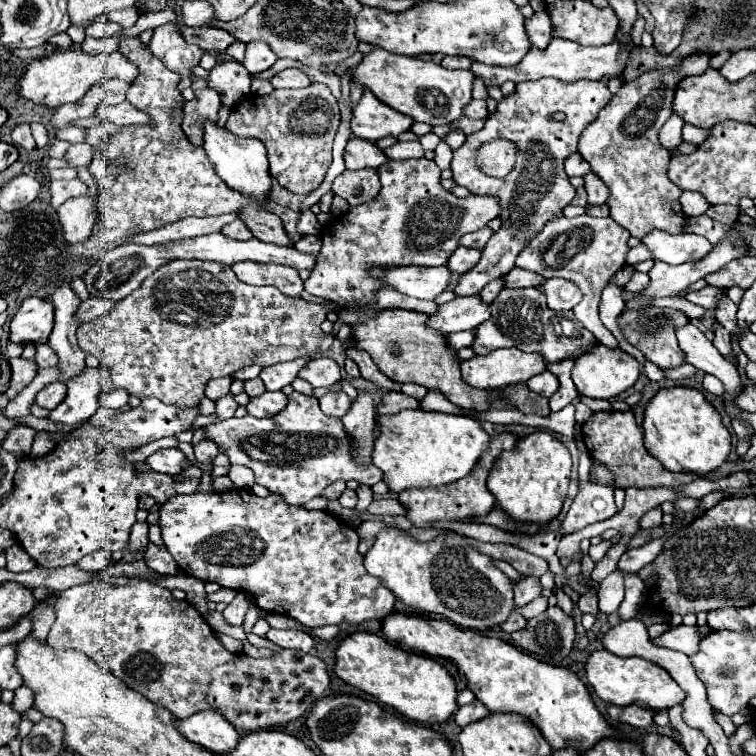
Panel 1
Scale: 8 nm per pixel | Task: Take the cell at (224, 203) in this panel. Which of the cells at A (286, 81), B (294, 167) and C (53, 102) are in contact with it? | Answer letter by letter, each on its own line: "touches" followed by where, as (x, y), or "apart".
A: apart
B: apart
C: touches (130, 62)

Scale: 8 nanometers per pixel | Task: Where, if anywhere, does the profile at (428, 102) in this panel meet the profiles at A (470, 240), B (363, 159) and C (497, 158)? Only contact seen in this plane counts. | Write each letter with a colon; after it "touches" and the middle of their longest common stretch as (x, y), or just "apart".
A: apart
B: apart
C: apart

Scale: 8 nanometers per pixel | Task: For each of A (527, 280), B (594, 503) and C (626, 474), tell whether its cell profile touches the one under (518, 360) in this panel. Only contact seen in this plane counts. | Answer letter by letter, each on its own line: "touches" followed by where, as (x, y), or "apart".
A: apart
B: apart
C: apart

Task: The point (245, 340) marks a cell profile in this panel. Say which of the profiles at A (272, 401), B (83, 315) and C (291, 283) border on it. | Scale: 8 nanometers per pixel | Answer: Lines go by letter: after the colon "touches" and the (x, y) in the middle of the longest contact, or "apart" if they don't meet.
A: apart
B: touches (98, 316)
C: touches (261, 285)

